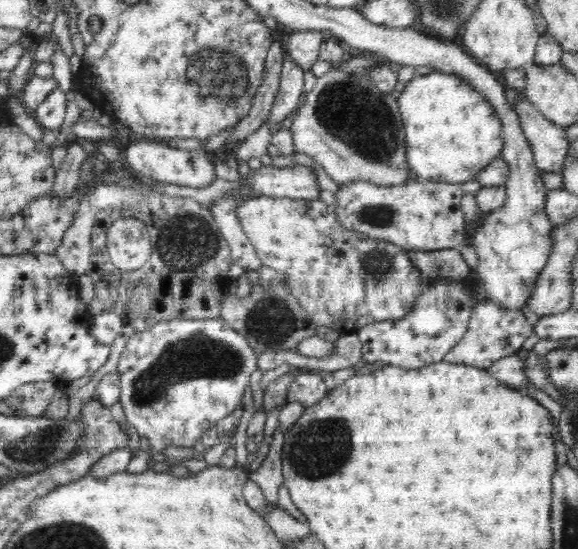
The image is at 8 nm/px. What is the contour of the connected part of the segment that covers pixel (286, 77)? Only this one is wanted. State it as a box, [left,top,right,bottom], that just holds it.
[263,57,303,124]

